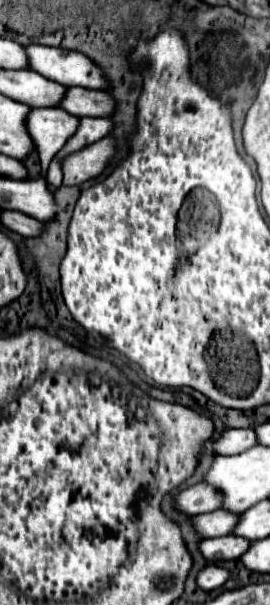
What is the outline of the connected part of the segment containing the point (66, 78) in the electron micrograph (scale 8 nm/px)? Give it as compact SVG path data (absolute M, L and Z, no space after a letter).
M28 45L26 57L30 69L64 87L86 87L86 89L106 87L106 79L102 71L78 51Z

